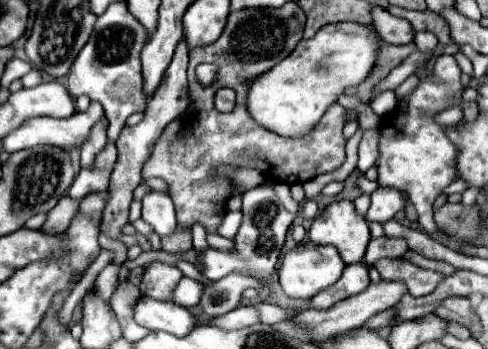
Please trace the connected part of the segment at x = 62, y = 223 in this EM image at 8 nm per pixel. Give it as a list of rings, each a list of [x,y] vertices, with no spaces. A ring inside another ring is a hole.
[[[63,196],[63,198],[55,204],[55,208],[49,212],[49,218],[47,218],[47,222],[43,224],[41,230],[49,232],[49,234],[61,234],[61,232],[65,232],[65,230],[69,228],[71,220],[77,216],[79,202],[81,202],[81,200]]]

